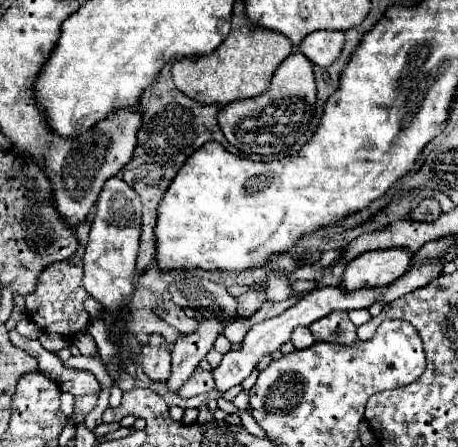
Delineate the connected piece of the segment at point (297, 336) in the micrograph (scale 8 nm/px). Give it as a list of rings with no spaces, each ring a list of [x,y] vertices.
[[[298,327],[292,331],[292,343],[296,349],[308,349],[314,345],[314,337],[310,335],[308,327]]]

